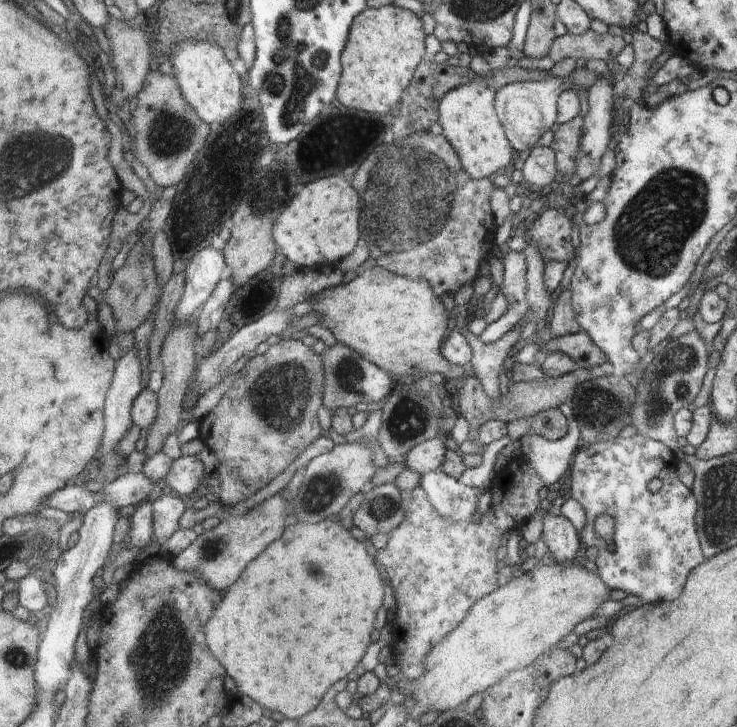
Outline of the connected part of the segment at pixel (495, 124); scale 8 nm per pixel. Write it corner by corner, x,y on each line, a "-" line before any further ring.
480,78
472,84
463,85
448,92
441,100
438,106
438,119
442,129
443,136
450,142
450,145
460,156
461,164
464,170
473,179
491,179
492,174
496,174
500,168
508,166
512,162
512,148
508,144
508,138
504,136
504,126
500,118
496,118
497,112
494,112
494,92
490,90
490,84
486,78

